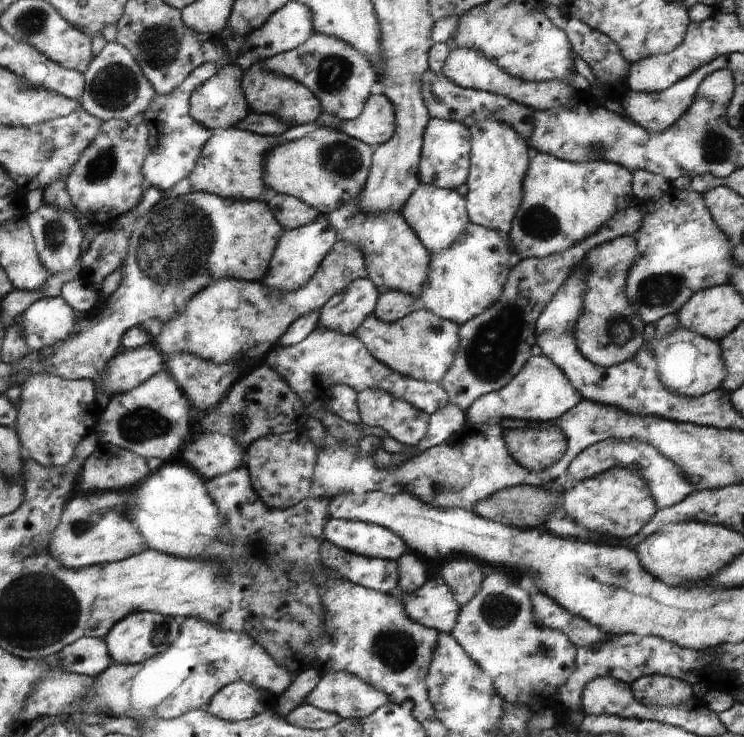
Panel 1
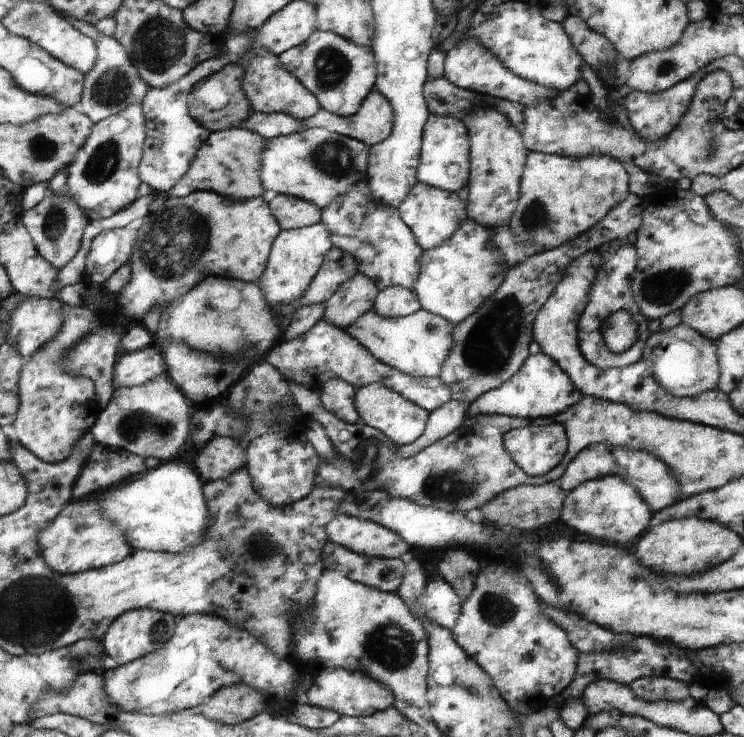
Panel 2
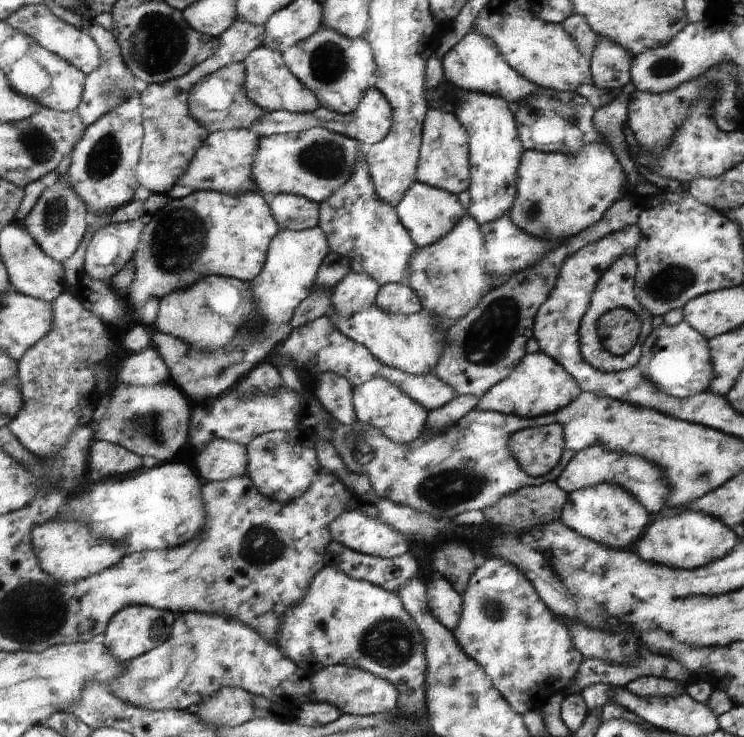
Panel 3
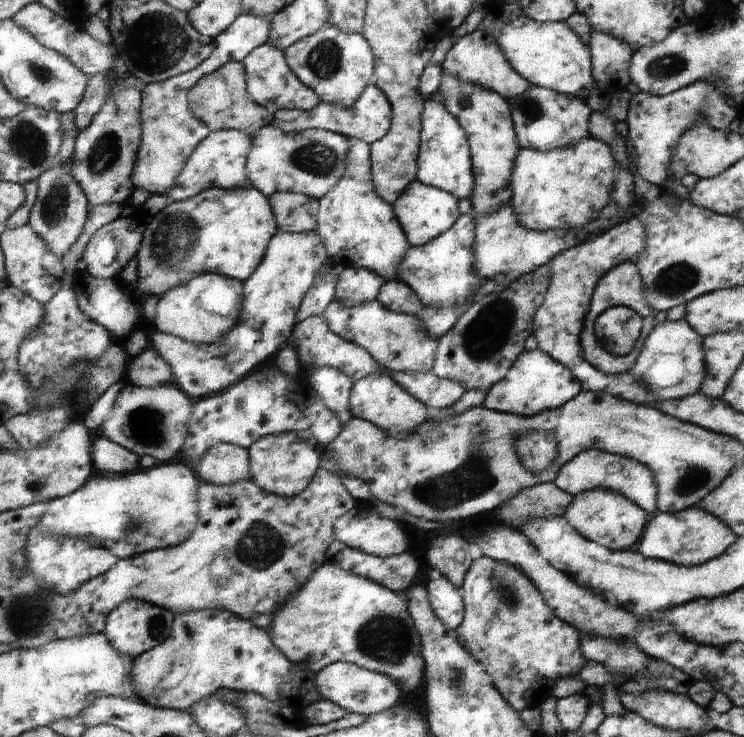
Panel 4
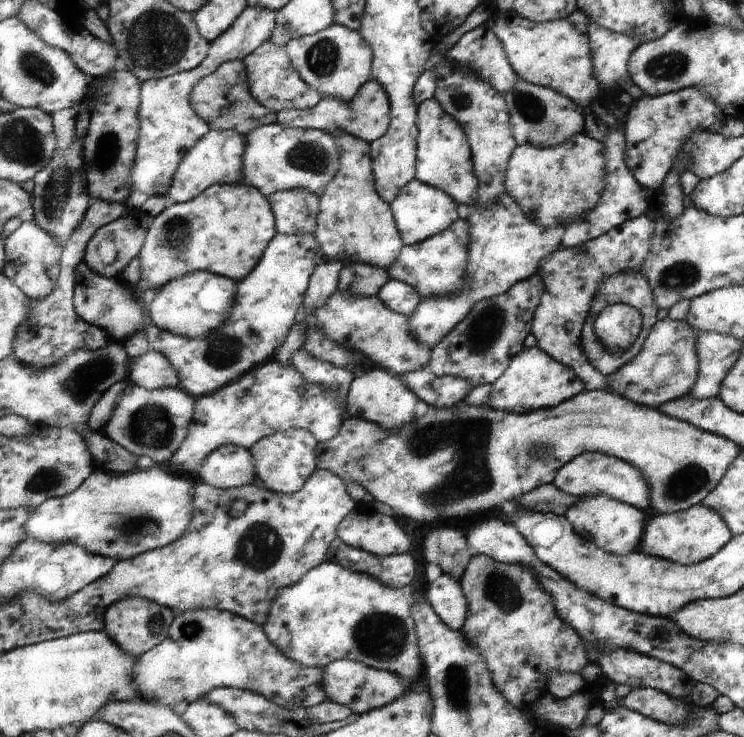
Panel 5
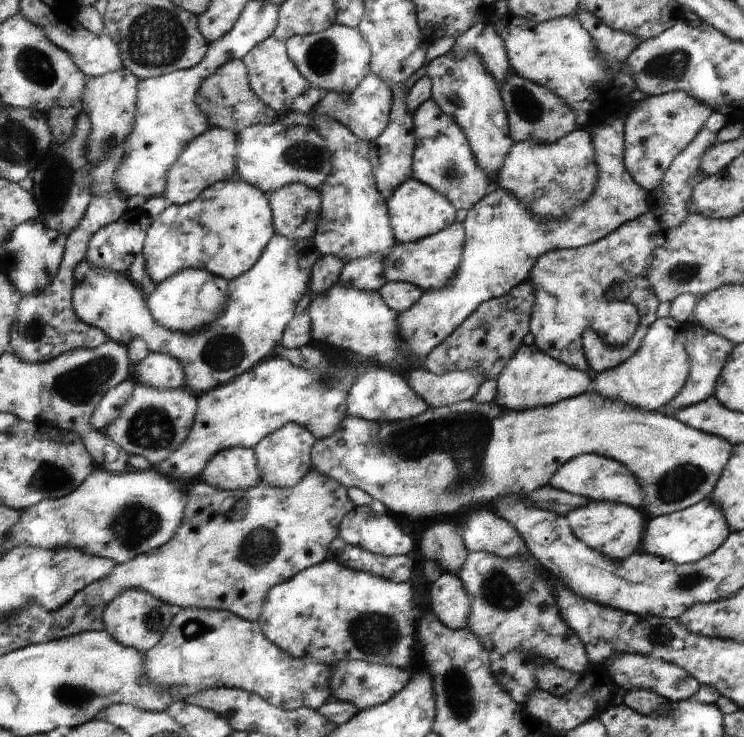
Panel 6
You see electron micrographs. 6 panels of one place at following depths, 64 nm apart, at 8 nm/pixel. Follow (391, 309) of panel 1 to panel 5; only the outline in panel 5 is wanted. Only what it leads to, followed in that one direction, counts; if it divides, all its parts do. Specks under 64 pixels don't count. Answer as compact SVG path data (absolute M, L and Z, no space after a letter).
M389 279L389 282L381 288L378 295L384 303L393 309L394 312L410 316L421 304L421 293L413 287L396 279Z

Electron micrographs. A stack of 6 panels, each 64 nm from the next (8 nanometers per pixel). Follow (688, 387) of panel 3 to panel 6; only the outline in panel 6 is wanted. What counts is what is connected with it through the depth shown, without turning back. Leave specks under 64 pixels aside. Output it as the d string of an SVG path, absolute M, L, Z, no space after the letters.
M670 317L657 318L644 336L644 342L636 355L609 371L593 374L593 392L610 400L622 400L624 404L646 412L657 412L677 398L689 380L693 362L686 349L688 325Z

